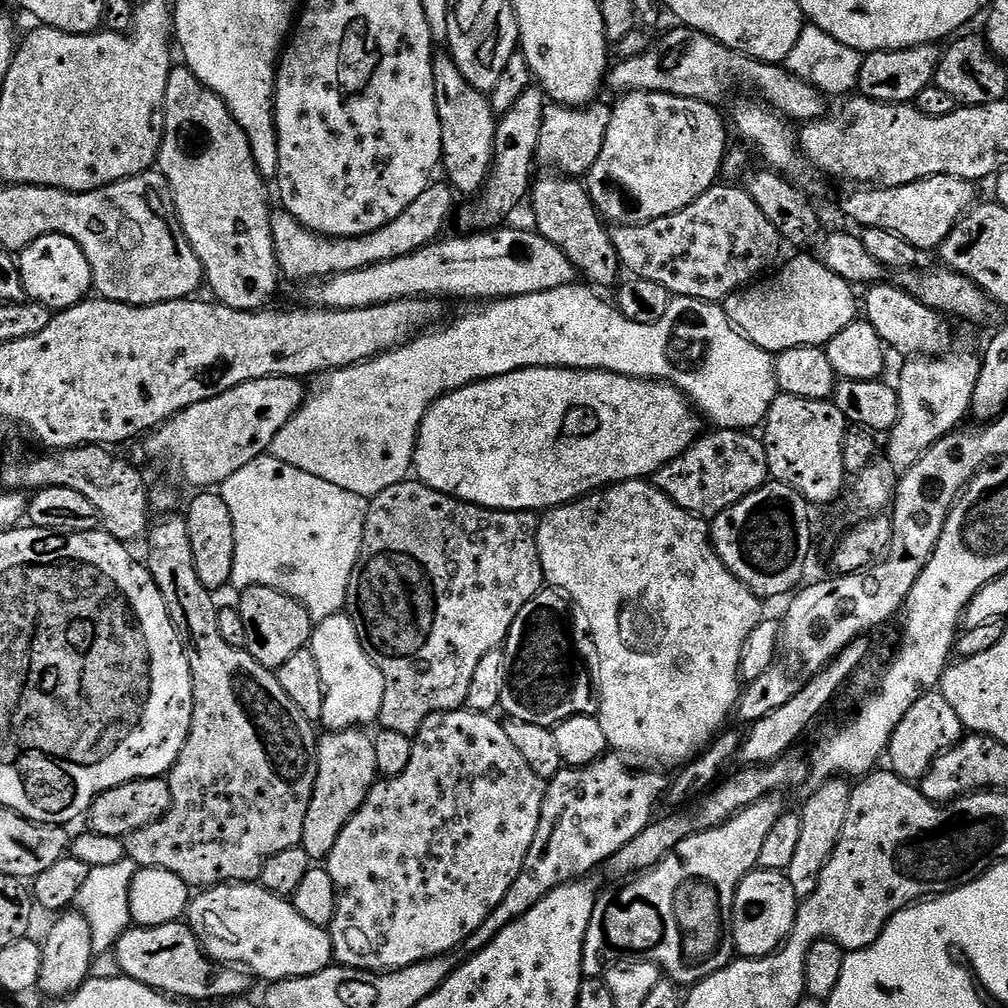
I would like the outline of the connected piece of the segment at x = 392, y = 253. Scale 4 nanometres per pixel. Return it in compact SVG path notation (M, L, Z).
M433 182L428 185L426 191L418 194L418 198L414 198L414 202L410 202L410 206L406 206L406 210L402 210L402 214L398 214L398 218L394 218L394 222L390 222L386 226L382 226L365 236L349 236L347 238L320 236L318 233L311 232L309 228L302 226L288 212L283 210L273 211L272 237L274 238L274 250L276 251L276 267L287 279L289 276L292 280L319 282L327 277L337 276L343 272L369 268L375 264L390 262L394 258L402 258L406 254L414 254L419 248L425 248L426 245L433 243L443 233L440 231L447 226L448 219L451 216L453 219L452 196L454 197L453 189L447 183L441 182L439 184L439 182Z

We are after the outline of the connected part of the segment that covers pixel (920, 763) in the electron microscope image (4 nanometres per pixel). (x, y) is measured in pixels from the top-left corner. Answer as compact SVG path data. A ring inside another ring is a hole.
M933 690L928 695L918 698L918 702L914 702L914 706L910 706L910 710L906 710L906 718L902 718L902 722L898 722L898 726L890 738L886 760L892 763L889 765L891 771L895 772L896 775L909 782L919 782L933 762L947 748L953 748L958 741L964 739L965 735L966 729L958 718L958 714L954 714L954 706L950 706L950 702L946 702L946 698L941 696L939 691Z

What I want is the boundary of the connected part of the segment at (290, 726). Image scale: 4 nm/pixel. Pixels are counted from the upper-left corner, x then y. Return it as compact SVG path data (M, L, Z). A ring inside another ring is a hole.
M168 514L151 525L147 533L148 540L148 560L146 567L149 574L154 578L162 598L166 602L166 610L172 619L172 625L176 627L176 633L184 642L184 653L190 662L190 674L192 675L192 693L194 702L192 703L192 721L190 722L190 734L186 738L186 744L182 746L182 754L178 754L178 762L167 774L168 785L170 786L170 810L158 822L132 832L123 837L124 855L127 859L135 862L137 869L157 868L158 870L170 870L170 874L178 874L182 882L186 882L189 889L203 890L205 888L215 888L218 884L246 884L259 881L262 874L262 866L274 858L274 854L282 854L282 850L300 847L302 838L302 826L306 826L306 810L310 810L310 798L314 794L314 782L316 781L316 746L318 743L318 732L315 732L313 721L307 720L286 698L282 691L282 686L278 686L278 678L275 671L271 668L263 668L243 648L230 646L226 638L222 638L222 633L218 630L218 604L215 604L213 593L208 591L202 582L198 582L198 570L194 570L194 550L190 550L190 530L188 529L187 519L183 515Z

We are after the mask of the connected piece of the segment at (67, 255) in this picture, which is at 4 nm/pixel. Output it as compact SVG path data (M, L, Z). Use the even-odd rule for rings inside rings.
M52 232L49 236L30 242L18 253L22 286L27 299L36 300L53 310L72 308L93 291L92 271L86 254L62 232Z

